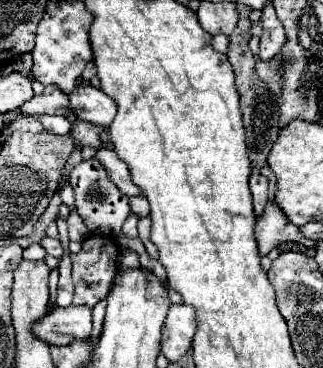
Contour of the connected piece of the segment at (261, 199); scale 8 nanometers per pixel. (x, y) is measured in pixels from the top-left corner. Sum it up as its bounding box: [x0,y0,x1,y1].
[249,172,269,216]

